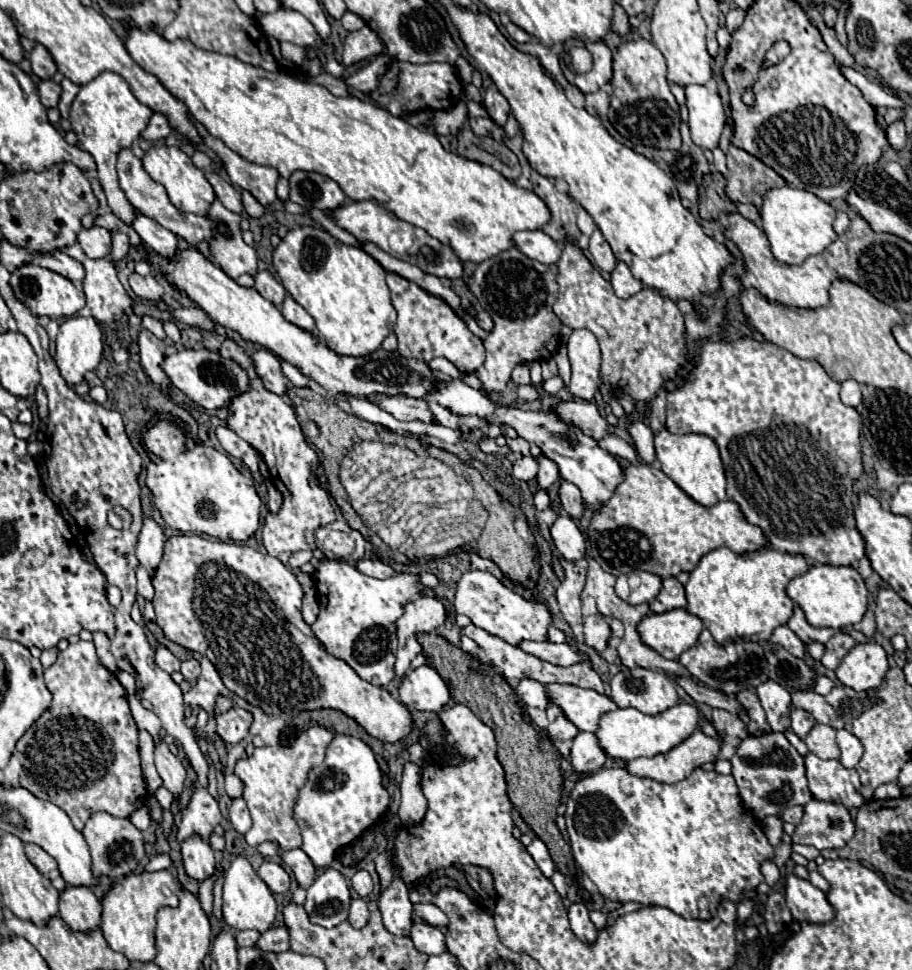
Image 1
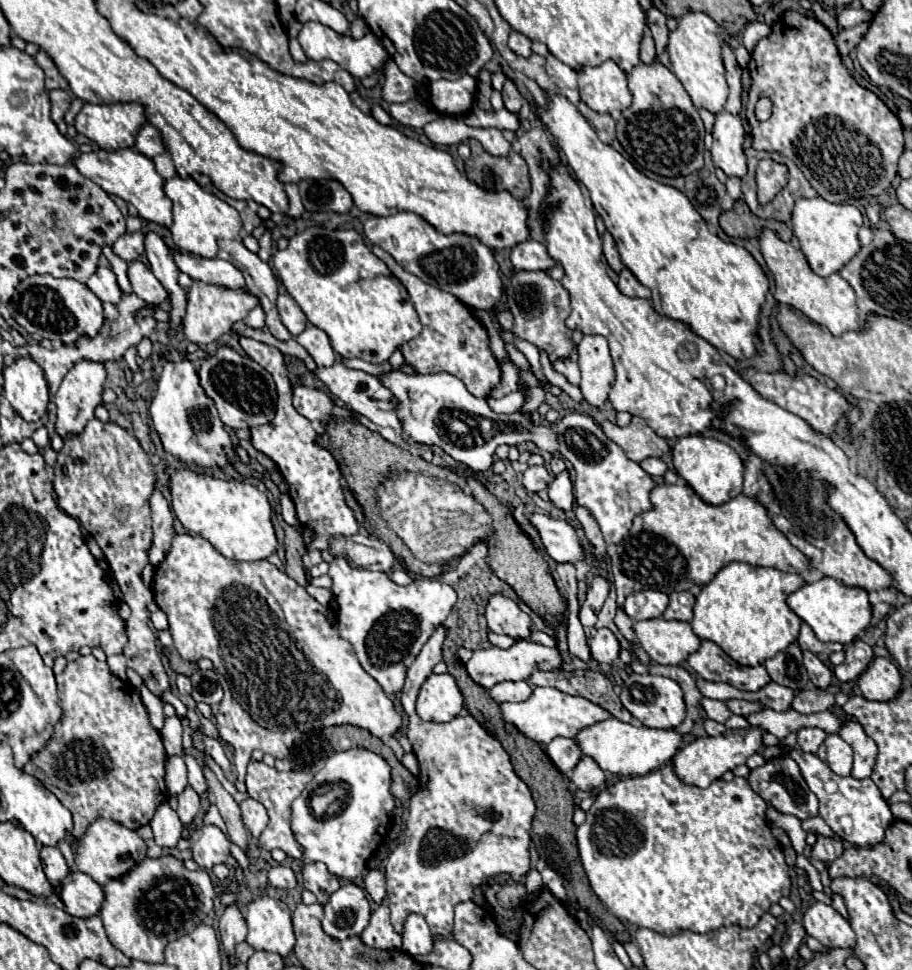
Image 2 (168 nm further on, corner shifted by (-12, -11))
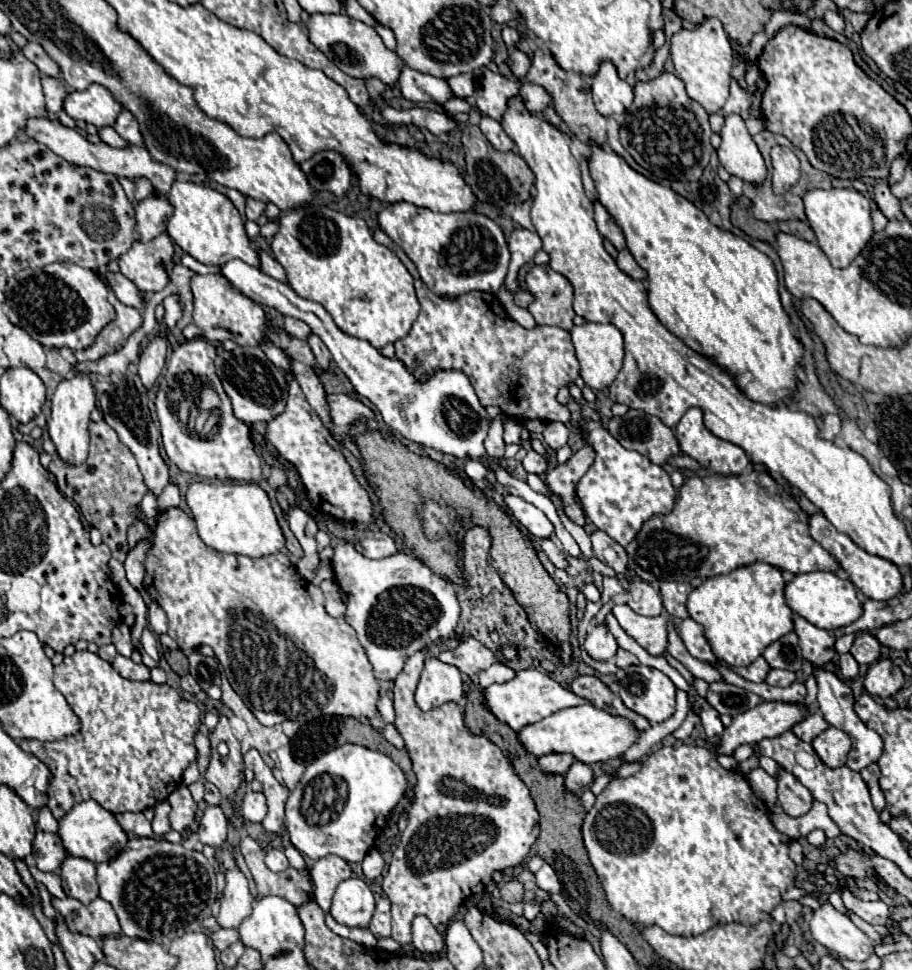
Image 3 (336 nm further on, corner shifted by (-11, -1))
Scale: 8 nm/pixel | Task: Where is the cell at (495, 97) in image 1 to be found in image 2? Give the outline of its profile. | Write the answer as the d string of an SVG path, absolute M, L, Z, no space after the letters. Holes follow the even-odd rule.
M507 80L505 86L503 86L503 102L505 102L505 108L511 110L511 112L519 112L521 104L523 104L523 96L517 90L513 80Z

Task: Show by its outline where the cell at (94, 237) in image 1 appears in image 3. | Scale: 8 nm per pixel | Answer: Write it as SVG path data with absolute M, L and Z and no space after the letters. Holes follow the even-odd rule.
M150 194L136 206L136 234L140 242L148 242L166 232L168 218L172 216L172 206L166 198L156 198Z

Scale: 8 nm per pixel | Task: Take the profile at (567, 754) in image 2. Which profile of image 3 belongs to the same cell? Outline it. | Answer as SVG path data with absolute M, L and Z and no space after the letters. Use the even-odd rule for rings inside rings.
M552 752L552 754L540 756L538 762L540 762L540 768L548 774L566 774L574 762L574 756L568 752Z

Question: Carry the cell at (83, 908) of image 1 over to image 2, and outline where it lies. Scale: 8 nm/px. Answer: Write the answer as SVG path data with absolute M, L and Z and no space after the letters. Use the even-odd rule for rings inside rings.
M69 872L61 886L61 900L71 916L89 918L99 914L103 904L103 888L83 872Z

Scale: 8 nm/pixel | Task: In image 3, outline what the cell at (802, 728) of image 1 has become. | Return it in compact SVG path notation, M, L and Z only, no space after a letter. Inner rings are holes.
M812 712L812 714L808 714L804 720L800 720L794 728L792 728L792 732L800 738L800 740L804 740L804 742L812 742L820 732L824 732L826 728L828 728L830 724L824 720L824 716L820 714L820 712Z

